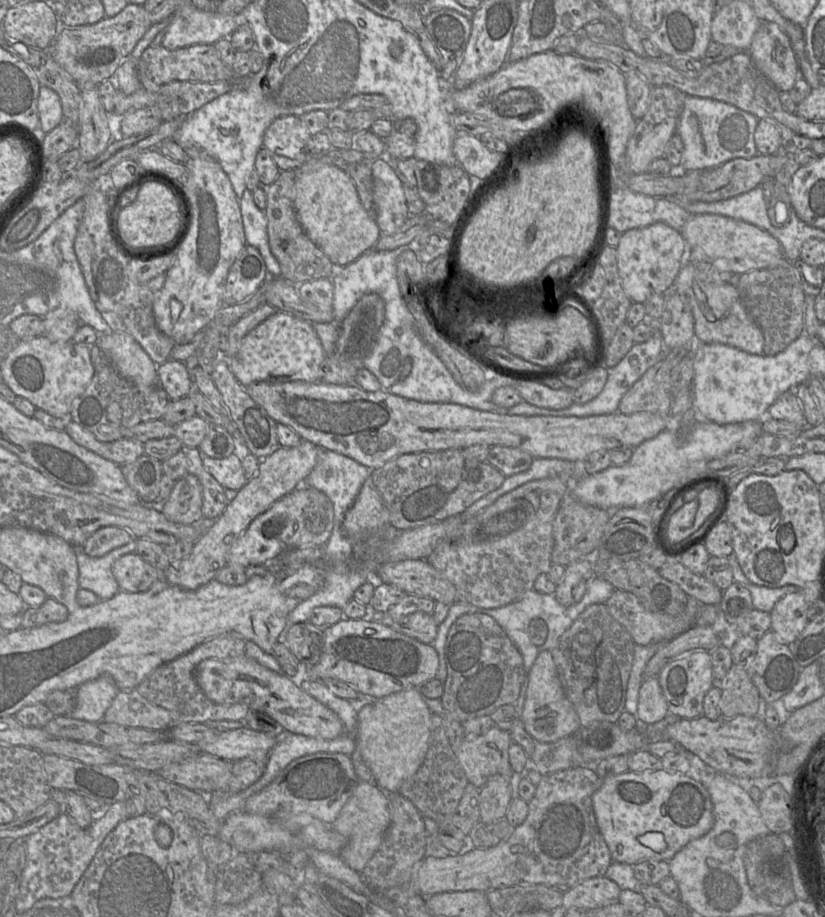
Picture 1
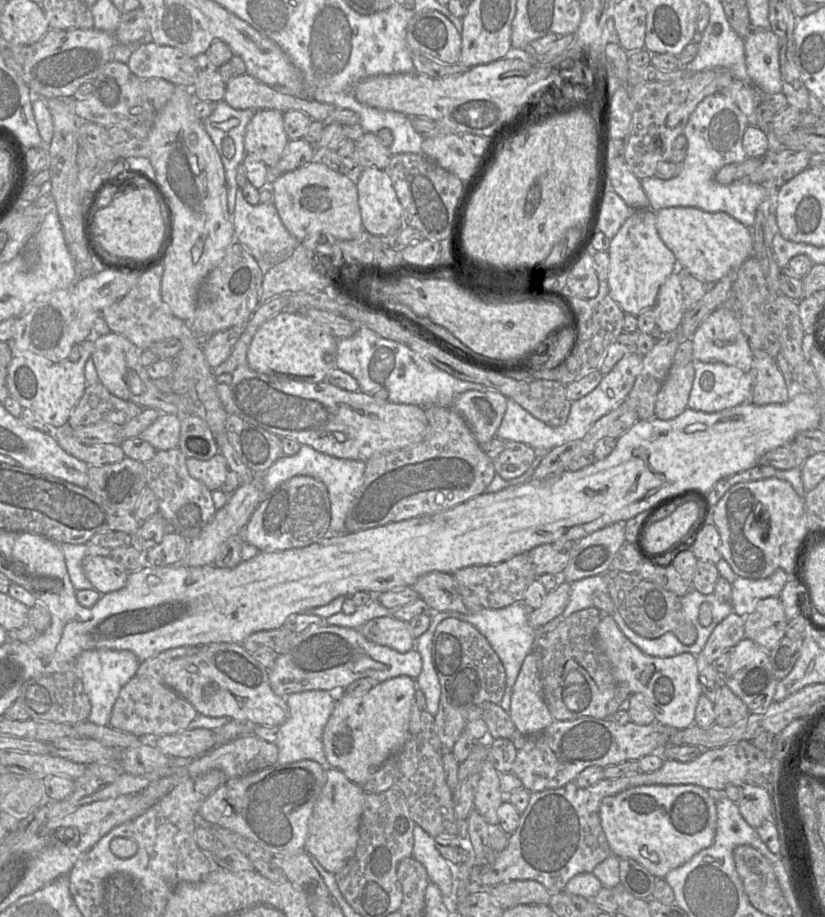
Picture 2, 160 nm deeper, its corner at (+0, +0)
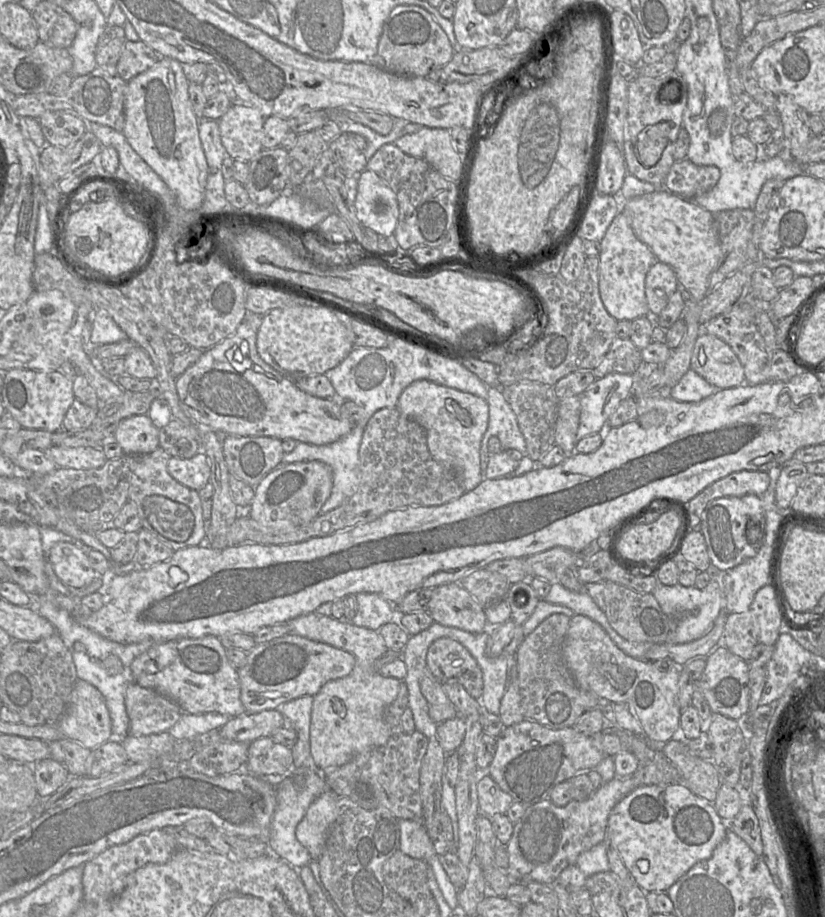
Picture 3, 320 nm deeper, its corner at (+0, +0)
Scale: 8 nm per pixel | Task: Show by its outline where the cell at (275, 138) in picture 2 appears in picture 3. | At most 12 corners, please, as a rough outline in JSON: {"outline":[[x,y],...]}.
{"outline":[[233,103],[219,120],[233,160],[262,150],[265,118]]}

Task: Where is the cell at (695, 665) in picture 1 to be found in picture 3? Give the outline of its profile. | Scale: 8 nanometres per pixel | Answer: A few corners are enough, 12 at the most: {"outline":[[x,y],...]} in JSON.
{"outline":[[570,618],[563,654],[582,690],[628,705],[656,750],[680,728],[680,667],[626,655]]}

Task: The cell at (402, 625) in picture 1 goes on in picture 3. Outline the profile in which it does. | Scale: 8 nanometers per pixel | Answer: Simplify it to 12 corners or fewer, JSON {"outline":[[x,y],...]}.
{"outline":[[315,612],[289,634],[351,653],[313,696],[310,753],[323,771],[384,745],[402,681],[379,632]]}

